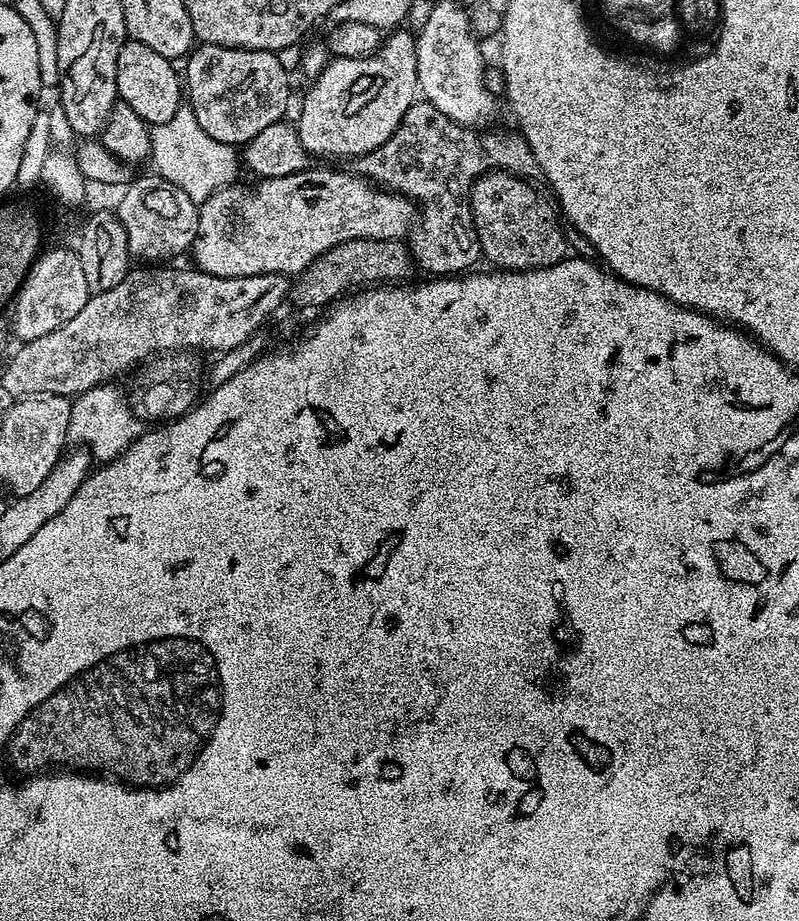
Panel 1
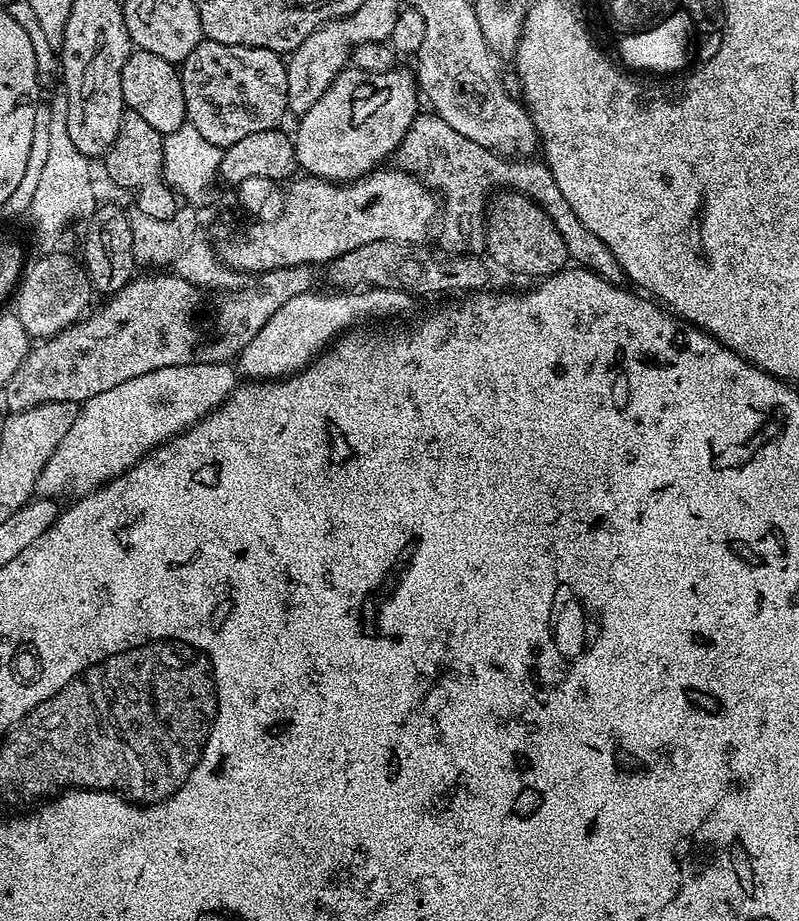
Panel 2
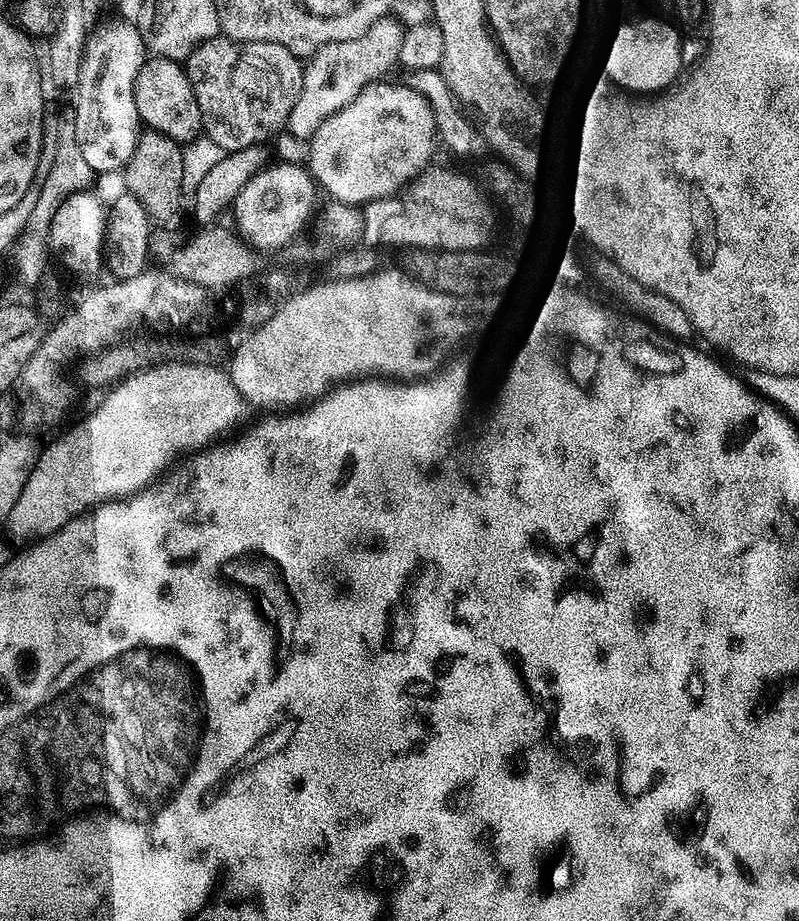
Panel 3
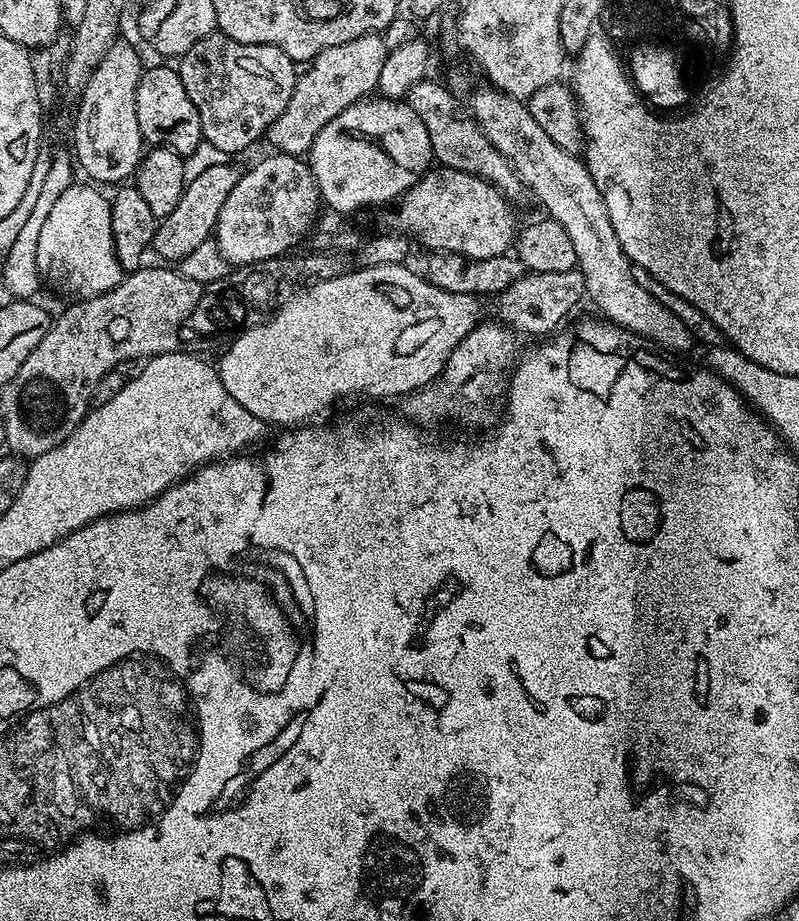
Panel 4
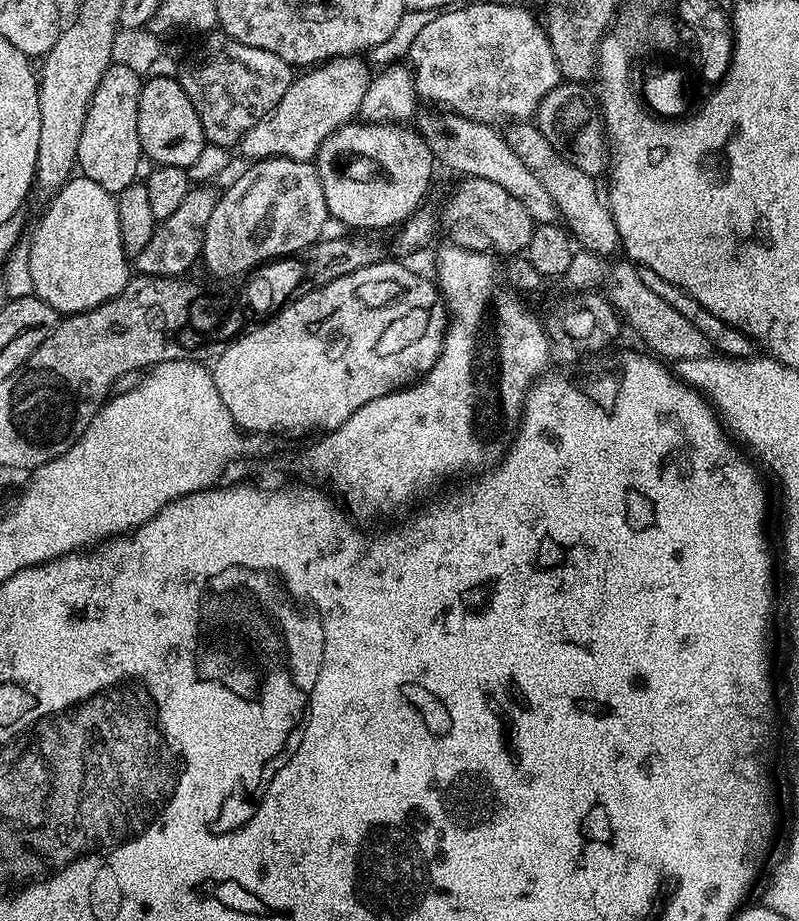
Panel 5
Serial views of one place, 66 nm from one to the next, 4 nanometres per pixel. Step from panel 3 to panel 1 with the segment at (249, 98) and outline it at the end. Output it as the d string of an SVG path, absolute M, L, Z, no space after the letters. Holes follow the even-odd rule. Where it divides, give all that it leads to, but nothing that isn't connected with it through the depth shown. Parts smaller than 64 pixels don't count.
M200 44L193 47L186 60L188 65L182 68L182 80L186 85L186 104L192 108L199 126L210 138L233 146L243 146L252 141L254 134L266 130L266 126L274 126L285 119L284 111L288 108L288 72L284 69L284 64L280 59L281 57L275 52L263 52L262 50L250 50L249 48L227 48L226 46L214 46L213 44Z

